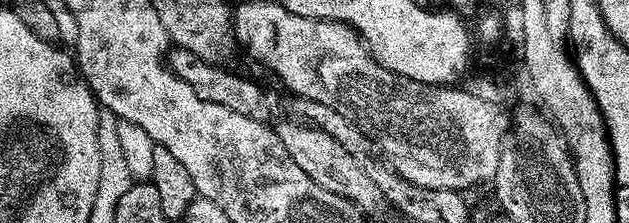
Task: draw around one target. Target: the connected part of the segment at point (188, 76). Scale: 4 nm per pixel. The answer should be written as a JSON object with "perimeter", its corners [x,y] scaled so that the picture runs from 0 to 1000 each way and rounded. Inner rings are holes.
{"perimeter":[[[275,206],[266,238],[266,283],[278,336],[291,350],[291,368],[297,368],[297,386],[304,386],[304,404],[310,404],[316,439],[323,439],[323,457],[342,457],[342,475],[361,475],[361,493],[374,511],[388,511],[393,529],[405,529],[405,547],[426,561],[452,525],[447,516],[453,502],[453,448],[437,399],[413,395],[405,363],[394,359],[377,323],[362,323],[361,309],[350,305],[345,278],[315,269],[304,224]]]}

